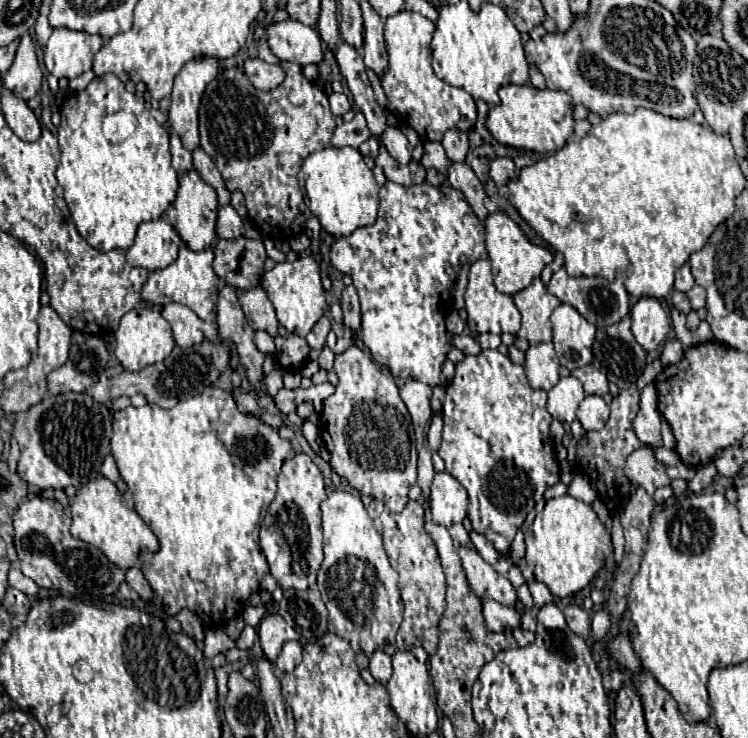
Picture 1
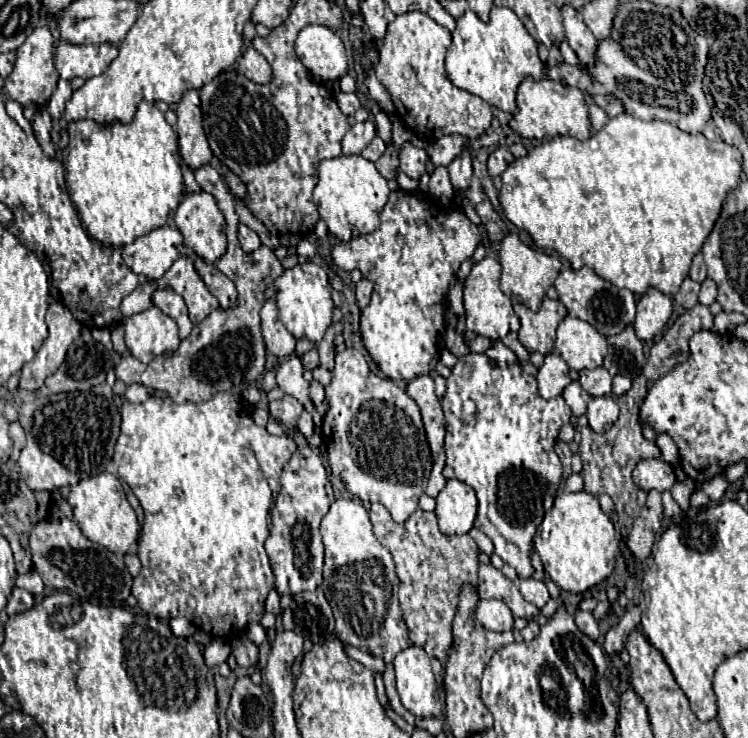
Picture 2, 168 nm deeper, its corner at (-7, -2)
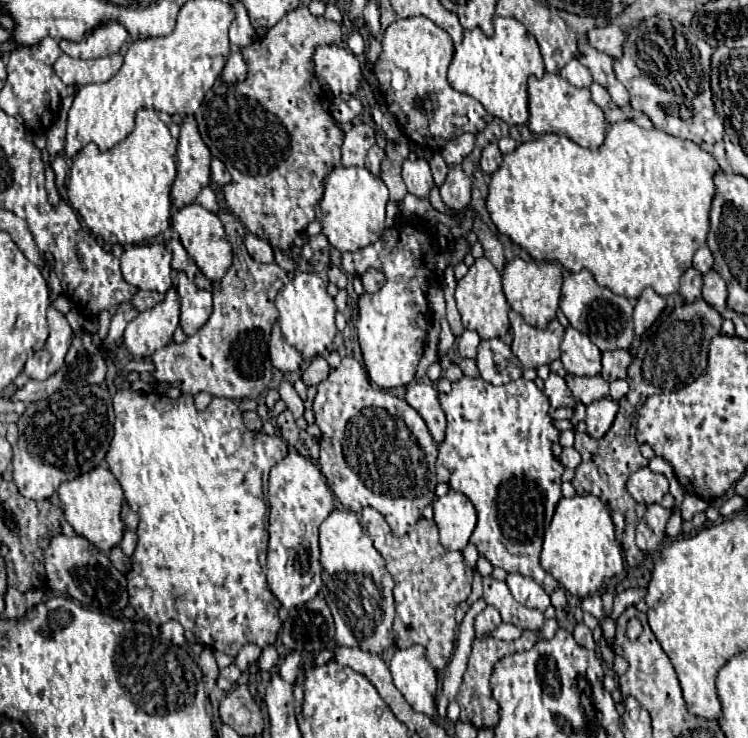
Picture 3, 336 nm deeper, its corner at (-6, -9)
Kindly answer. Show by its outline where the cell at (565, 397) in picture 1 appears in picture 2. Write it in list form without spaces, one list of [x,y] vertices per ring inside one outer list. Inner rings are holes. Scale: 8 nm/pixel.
[[[572,382],[570,386],[566,386],[566,390],[564,390],[562,396],[564,396],[564,400],[570,406],[570,410],[572,410],[574,416],[586,414],[586,406],[588,406],[590,394],[580,386],[580,382]]]

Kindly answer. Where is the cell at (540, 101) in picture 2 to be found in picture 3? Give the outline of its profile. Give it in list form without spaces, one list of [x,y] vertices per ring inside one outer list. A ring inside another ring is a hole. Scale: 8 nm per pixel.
[[[545,73],[541,79],[529,79],[529,131],[531,133],[557,133],[587,149],[597,149],[607,131],[605,115],[599,105],[593,103],[587,87],[575,87],[561,75]]]

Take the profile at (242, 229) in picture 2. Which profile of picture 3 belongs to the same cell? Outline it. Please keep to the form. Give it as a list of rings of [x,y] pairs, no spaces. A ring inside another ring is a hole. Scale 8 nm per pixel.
[[[247,233],[245,245],[247,245],[249,255],[251,255],[255,261],[259,261],[259,263],[273,263],[273,261],[275,261],[275,257],[273,257],[273,247],[271,247],[267,241],[259,239],[257,235]]]

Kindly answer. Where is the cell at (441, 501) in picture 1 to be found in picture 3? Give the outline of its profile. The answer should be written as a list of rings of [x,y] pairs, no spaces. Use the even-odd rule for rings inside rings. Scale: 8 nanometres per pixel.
[[[449,491],[445,497],[437,497],[433,503],[435,523],[439,527],[439,539],[445,549],[461,551],[475,529],[477,523],[477,511],[473,503],[457,493]]]

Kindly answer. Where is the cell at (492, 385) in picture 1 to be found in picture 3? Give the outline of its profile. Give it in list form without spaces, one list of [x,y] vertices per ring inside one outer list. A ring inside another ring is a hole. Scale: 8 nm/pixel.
[[[463,377],[453,383],[453,391],[439,395],[441,407],[447,415],[445,439],[439,443],[439,459],[451,471],[449,485],[453,491],[463,493],[477,509],[477,527],[471,535],[471,543],[479,555],[493,567],[501,567],[507,573],[521,573],[525,577],[547,575],[539,565],[539,553],[543,545],[543,515],[547,491],[561,491],[563,465],[553,457],[551,445],[559,431],[549,417],[549,399],[529,379],[517,379],[507,385],[491,385],[487,381]]]

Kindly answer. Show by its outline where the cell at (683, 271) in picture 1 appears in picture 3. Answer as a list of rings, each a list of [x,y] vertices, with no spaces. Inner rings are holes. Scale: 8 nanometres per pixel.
[[[703,245],[703,247],[697,249],[695,259],[693,259],[693,267],[699,269],[703,275],[705,275],[707,271],[711,271],[711,267],[713,267],[713,255],[711,255],[711,251],[709,251],[707,245]]]

